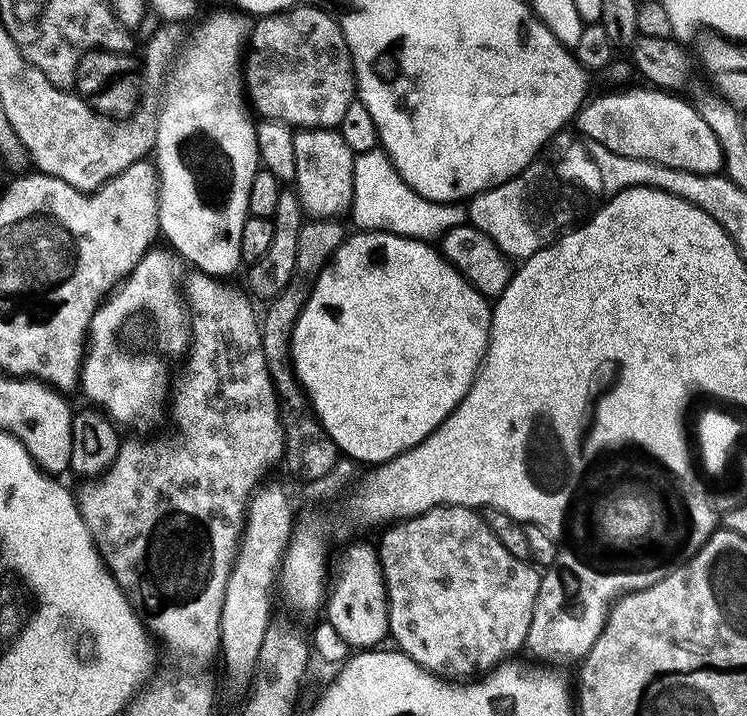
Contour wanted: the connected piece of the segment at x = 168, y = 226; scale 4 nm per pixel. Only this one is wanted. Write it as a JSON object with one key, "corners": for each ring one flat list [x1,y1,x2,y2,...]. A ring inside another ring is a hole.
{"corners":[[239,10,227,11,206,17,179,53,167,81,164,101,158,104,158,134,154,149,154,163,160,174,160,236,168,239,167,247,177,253,181,261,188,263,189,260,195,271,217,278,228,278,231,272,242,268,240,247,242,226,248,216,250,182,254,182,254,174,262,167,256,124,247,116,250,108,246,103,242,71,242,57,254,20]]}

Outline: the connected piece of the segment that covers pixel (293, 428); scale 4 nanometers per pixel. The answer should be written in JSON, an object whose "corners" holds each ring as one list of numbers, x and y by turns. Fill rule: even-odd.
{"corners":[[308,218,303,221,298,233,297,266,292,281,281,293,270,300,267,305,269,308,262,312,260,326,262,350,272,380,276,384,276,394,280,397,280,425,284,427,282,464,283,467,288,467,289,474,297,476,300,482,307,482,330,474,338,459,336,443,332,441,330,434,326,434,316,413,312,411,312,405,309,404,292,370,292,331,296,325,296,319,300,317,306,306,316,275,328,265,328,261,338,250,338,246,342,246,342,242,346,239,346,231,344,232,340,223,339,219]]}

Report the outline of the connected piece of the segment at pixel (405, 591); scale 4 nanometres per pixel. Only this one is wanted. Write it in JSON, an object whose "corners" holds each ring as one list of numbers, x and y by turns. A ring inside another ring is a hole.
{"corners":[[442,504,439,508,431,508,422,514,401,520,383,529,384,537,378,543,380,553,380,569,384,572,384,586,388,591,388,634,393,644,405,656,410,657,418,666,435,676,445,678,476,678,485,672,492,671,498,664,509,659,511,652,521,651,527,642,527,631,538,597,541,573,528,560,519,560,498,542,498,538,484,521,483,515,475,508,464,508,460,504]]}

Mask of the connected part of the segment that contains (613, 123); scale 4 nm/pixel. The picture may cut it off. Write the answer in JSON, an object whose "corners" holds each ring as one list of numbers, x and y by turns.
{"corners":[[643,87,624,88,597,100,589,99,576,114,575,131,627,158,648,159,674,170,690,170,690,174,717,175,724,167,722,146,714,138,714,130,706,126,706,118,702,118,695,103,687,104,680,94,668,90]]}

